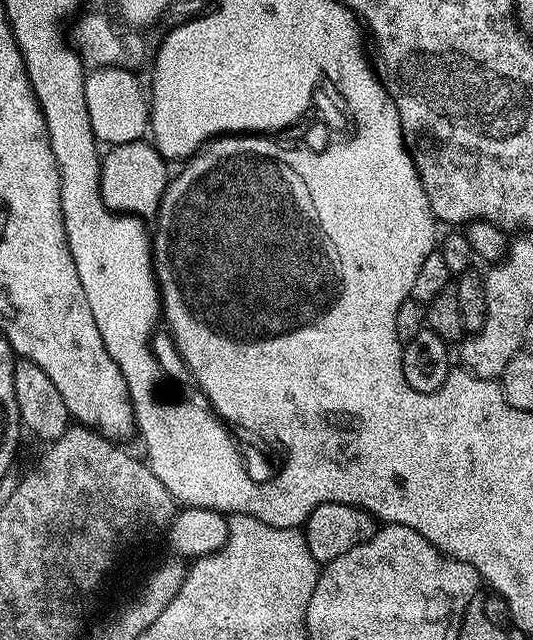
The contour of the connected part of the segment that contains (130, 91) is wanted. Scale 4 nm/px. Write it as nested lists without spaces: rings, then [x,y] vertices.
[[[122,65],[97,67],[85,74],[83,96],[92,135],[99,144],[115,146],[143,140],[150,127],[150,101],[139,79]]]

